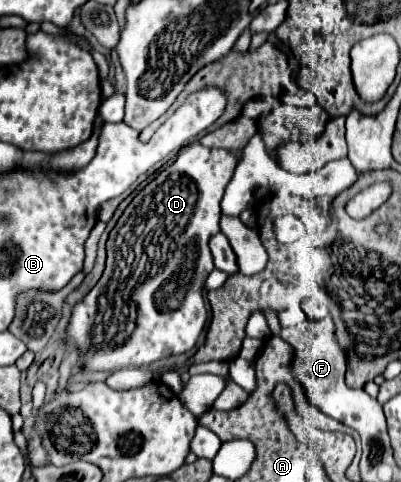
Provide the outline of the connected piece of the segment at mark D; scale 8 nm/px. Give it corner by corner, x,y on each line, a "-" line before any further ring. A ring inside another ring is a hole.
192,142
184,146
176,160
160,170
156,178
148,182
148,186
144,186
128,204
108,236
108,258
102,278
88,292
88,296
74,306
70,318
68,342
70,348
78,348
82,352
86,370
118,370
126,366
144,366
168,356
188,352
196,346
208,318
202,288
208,274
214,270
208,240
216,232
220,232
220,200
226,184
234,174
234,168
236,158
228,150
204,148
202,144

